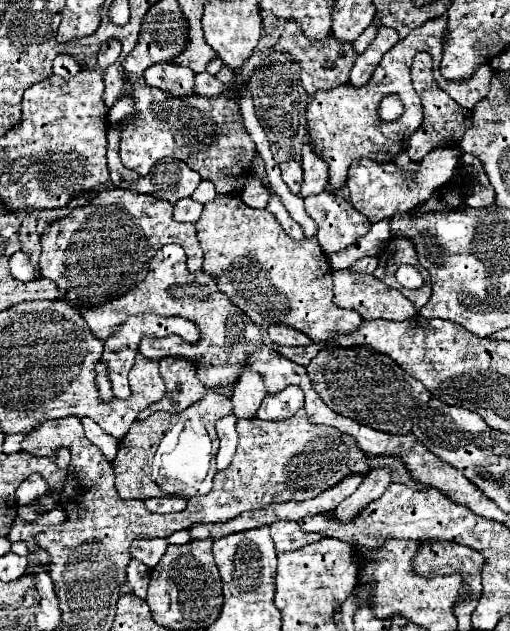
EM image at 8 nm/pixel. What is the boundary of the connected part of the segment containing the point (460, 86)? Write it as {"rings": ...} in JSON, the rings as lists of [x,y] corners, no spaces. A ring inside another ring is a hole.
{"rings":[[[435,18],[431,22],[425,22],[423,26],[415,28],[407,38],[399,40],[381,60],[381,64],[377,66],[377,70],[373,72],[371,80],[357,88],[357,86],[337,86],[331,90],[319,90],[311,96],[311,102],[307,104],[307,134],[311,138],[311,146],[315,150],[317,156],[321,156],[327,162],[329,168],[329,184],[327,184],[327,192],[337,194],[347,180],[347,170],[351,166],[351,162],[355,158],[371,158],[377,162],[385,162],[385,160],[393,160],[399,152],[407,150],[407,142],[409,136],[419,128],[419,124],[423,121],[422,102],[417,92],[413,90],[411,84],[411,62],[413,56],[419,52],[429,52],[435,56],[435,80],[437,84],[449,92],[449,96],[461,104],[467,110],[473,110],[473,106],[483,100],[487,96],[489,90],[489,82],[491,82],[491,68],[485,64],[475,72],[475,78],[471,78],[471,82],[443,82],[443,78],[439,78],[439,58],[443,52],[443,34],[445,34],[445,26],[447,26],[447,18]],[[389,94],[397,94],[403,100],[403,116],[395,122],[383,122],[377,114],[379,104],[385,96]]]}

